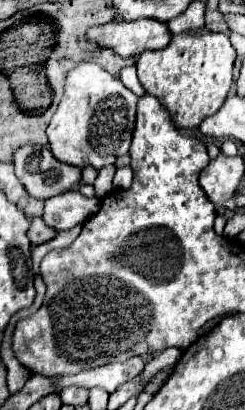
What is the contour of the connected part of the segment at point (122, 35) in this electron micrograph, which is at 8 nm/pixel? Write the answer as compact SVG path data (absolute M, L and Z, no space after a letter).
M114 20L90 28L88 40L112 50L120 58L130 58L146 50L162 50L170 42L170 30L160 20Z

